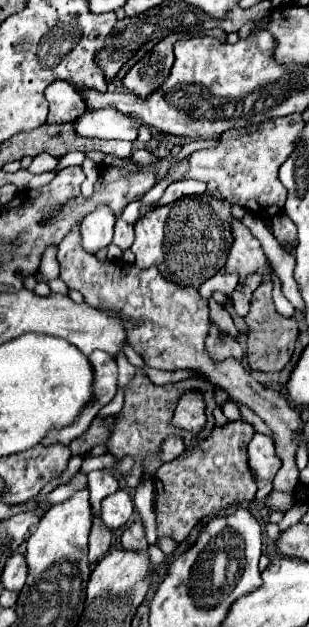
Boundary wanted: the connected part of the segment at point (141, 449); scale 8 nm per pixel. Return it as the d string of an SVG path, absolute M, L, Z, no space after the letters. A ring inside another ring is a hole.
M137 370L135 376L129 380L127 386L123 386L123 394L125 394L125 404L123 404L123 410L119 414L115 414L115 420L113 420L113 426L105 426L105 418L103 416L97 416L89 430L77 438L69 448L71 448L71 454L73 456L83 456L85 450L91 450L93 446L97 444L105 444L109 448L109 454L113 454L117 460L121 460L123 456L131 456L135 460L135 466L133 470L129 472L129 476L125 476L125 482L129 488L137 488L139 484L139 478L141 478L141 470L143 470L143 460L147 454L153 454L159 450L161 442L169 436L169 434L179 434L183 436L185 449L195 446L199 440L208 436L211 430L215 426L215 419L212 415L213 408L217 406L215 404L215 390L213 386L203 380L203 378L187 378L187 380L181 380L177 384L163 384L163 386L155 386L149 376L143 372L143 370ZM189 390L199 390L203 392L203 398L205 398L205 414L207 414L207 424L203 426L203 430L197 434L193 432L187 432L184 429L177 429L171 425L171 418L173 418L173 408L177 406L179 398L189 392Z

